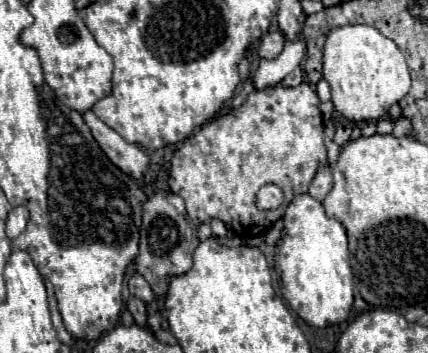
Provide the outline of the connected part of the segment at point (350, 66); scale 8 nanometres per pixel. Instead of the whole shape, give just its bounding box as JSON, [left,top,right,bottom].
[324,25,410,121]

